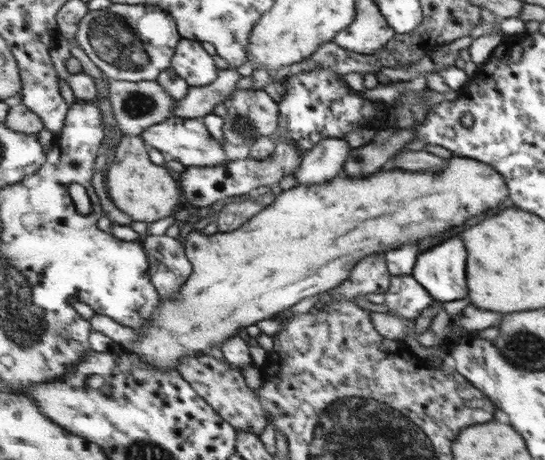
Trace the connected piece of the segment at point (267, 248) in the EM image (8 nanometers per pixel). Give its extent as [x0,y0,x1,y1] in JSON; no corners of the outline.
[126,155,509,372]

